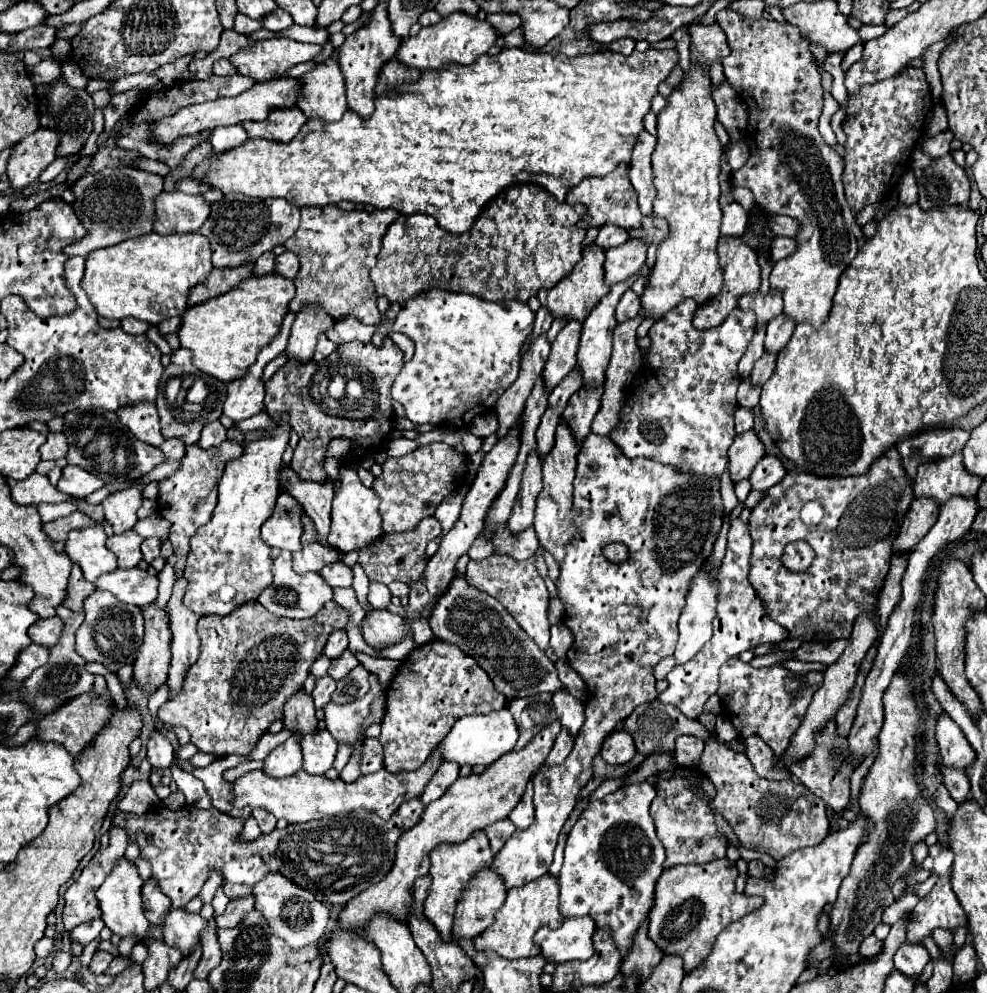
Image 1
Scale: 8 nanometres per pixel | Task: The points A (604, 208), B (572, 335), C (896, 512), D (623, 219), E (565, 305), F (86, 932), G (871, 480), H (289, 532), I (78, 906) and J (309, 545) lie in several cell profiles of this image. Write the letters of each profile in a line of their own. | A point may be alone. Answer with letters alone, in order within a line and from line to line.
A D
B
C G
E
F
H
I
J

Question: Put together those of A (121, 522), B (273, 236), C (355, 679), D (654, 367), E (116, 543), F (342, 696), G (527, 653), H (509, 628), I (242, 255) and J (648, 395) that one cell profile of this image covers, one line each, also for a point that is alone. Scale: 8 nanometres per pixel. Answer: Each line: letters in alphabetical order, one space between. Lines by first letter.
A
B I
C F
D J
E
G H

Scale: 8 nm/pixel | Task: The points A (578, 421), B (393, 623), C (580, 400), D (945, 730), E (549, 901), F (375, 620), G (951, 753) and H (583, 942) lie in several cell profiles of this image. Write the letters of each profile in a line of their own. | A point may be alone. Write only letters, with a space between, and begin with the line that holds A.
A C
B F
D G
E
H

